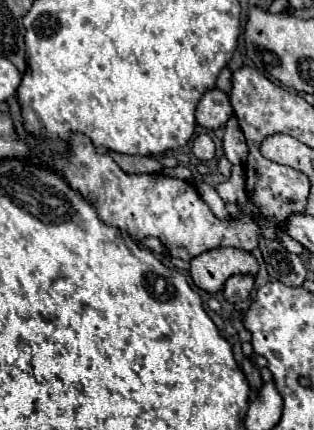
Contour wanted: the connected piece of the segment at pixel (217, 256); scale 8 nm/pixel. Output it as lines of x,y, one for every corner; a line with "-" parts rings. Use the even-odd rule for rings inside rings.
218,247
190,261
190,277
194,285
208,293
218,293
224,287
226,279
232,275
256,275
256,271
256,257
236,247

